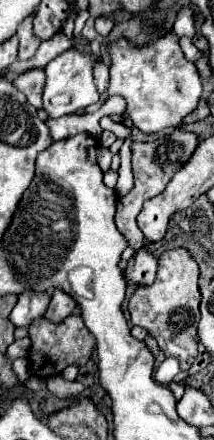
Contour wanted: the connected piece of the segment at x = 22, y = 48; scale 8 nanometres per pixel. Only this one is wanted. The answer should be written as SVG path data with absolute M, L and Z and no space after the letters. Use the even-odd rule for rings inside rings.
M25 19L25 23L21 23L21 27L17 29L17 37L19 37L19 61L29 61L41 45L41 41L31 31L31 19Z

